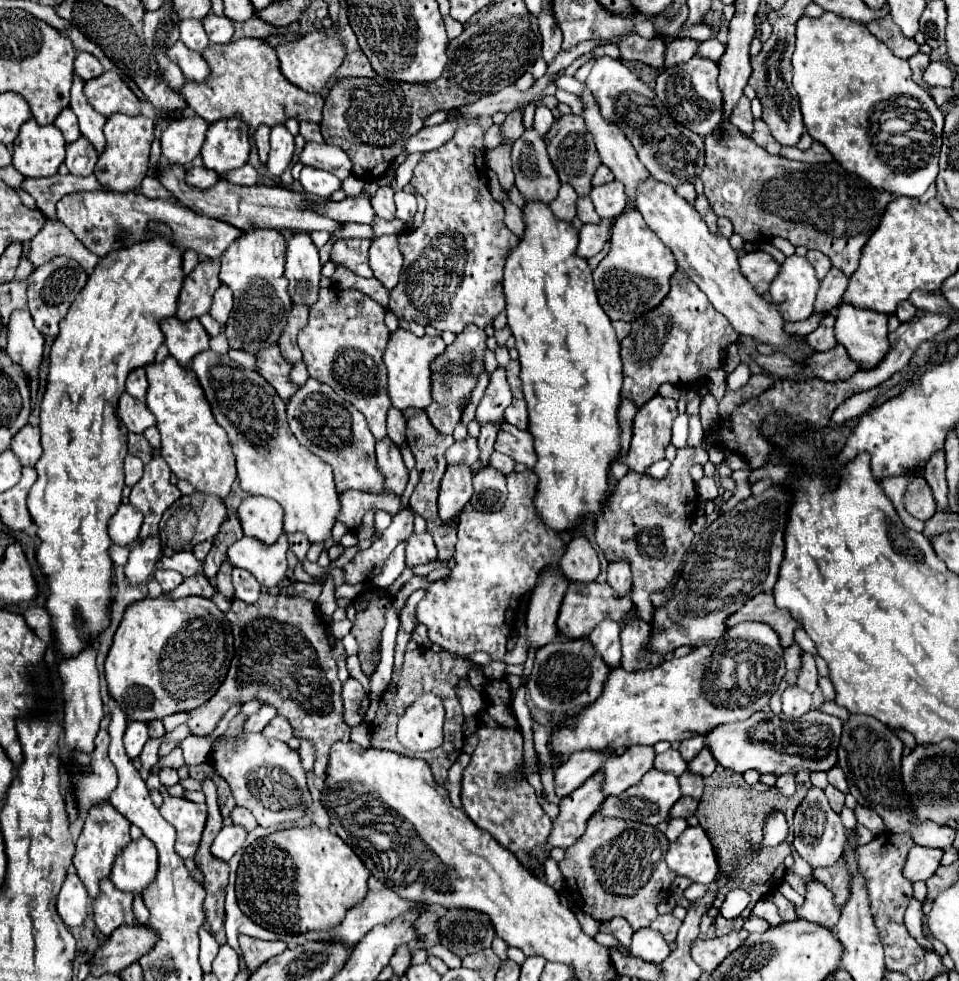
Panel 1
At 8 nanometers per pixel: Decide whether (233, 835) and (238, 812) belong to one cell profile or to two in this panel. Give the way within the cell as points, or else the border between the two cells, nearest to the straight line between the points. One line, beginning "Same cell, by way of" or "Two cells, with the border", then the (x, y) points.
Two cells, with the border (233, 824), (239, 824), (240, 826), (245, 827), (245, 829), (248, 829), (248, 832)

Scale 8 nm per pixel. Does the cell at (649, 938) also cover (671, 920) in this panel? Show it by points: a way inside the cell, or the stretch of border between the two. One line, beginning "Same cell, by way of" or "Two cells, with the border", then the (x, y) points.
Two cells, with the border (650, 927), (651, 929), (655, 929), (655, 931), (659, 931), (659, 933), (663, 936), (663, 939), (665, 939), (665, 941), (670, 946)

